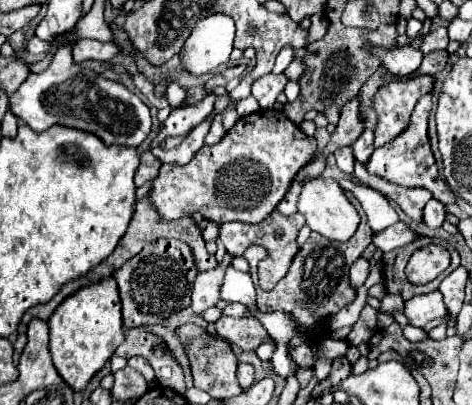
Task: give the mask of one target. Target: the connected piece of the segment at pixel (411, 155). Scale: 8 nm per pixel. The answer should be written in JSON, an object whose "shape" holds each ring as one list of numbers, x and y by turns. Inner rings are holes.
{"shape":[[431,93,423,95,417,101,405,131,401,135,397,135,395,139,391,139,387,145,375,149,375,153,371,155,371,159,365,167,369,167,369,171,373,171,375,175,381,175,383,179,389,179,391,183,397,183,403,187,423,187,423,189,431,191,431,195,437,201,441,201,443,205,451,205,451,203,455,203,455,195,449,189,449,185,439,177,431,147,429,147,429,137,427,137,429,111,431,111]]}

